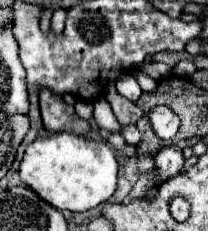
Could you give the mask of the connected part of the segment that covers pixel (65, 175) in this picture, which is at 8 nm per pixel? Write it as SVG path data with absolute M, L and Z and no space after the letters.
M55 133L39 137L27 145L19 177L41 199L61 211L89 211L105 203L115 193L119 163L115 151L103 141L91 141L71 133Z

